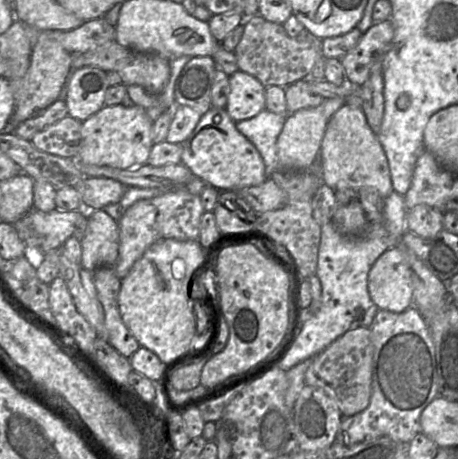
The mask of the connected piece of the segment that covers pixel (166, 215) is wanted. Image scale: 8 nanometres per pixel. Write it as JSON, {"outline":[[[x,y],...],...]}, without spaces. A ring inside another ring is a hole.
{"outline":[[[185,187],[133,203],[118,221],[119,255],[113,267],[118,278],[123,279],[146,249],[160,239],[198,240],[203,212],[200,195],[190,193]]]}

